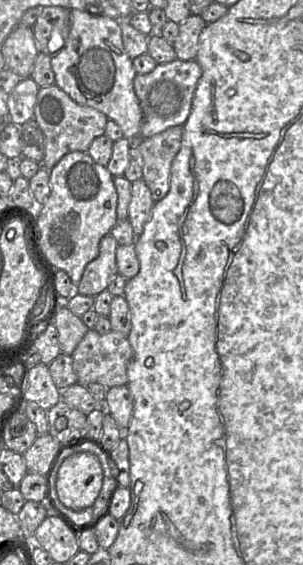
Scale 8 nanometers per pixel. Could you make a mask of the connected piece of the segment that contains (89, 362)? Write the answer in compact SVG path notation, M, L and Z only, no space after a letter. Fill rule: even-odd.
M89 329L71 354L77 383L86 387L89 383L99 383L105 388L127 384L127 367L132 359L132 348L128 335L110 330L99 334Z

